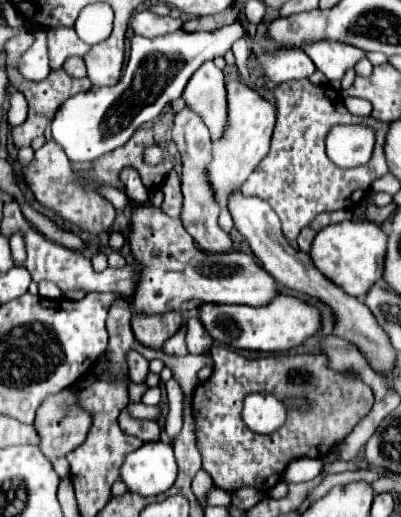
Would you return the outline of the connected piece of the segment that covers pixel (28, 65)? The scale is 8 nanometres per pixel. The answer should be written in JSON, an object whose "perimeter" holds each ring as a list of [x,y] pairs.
{"perimeter":[[[38,28],[34,32],[36,42],[32,44],[32,48],[22,56],[20,62],[20,70],[24,78],[30,80],[40,80],[46,78],[50,74],[50,60],[48,60],[48,30],[46,28]]]}

